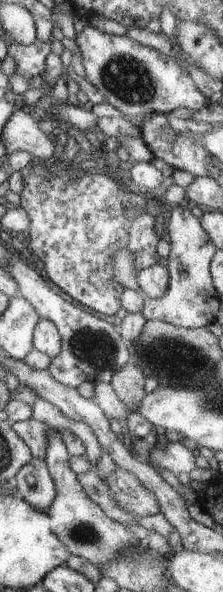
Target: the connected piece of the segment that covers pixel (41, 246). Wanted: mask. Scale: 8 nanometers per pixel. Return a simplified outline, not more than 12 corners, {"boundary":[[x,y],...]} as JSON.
{"boundary":[[33,160],[21,206],[45,276],[109,316],[119,249],[160,259],[154,218],[107,176]]}

